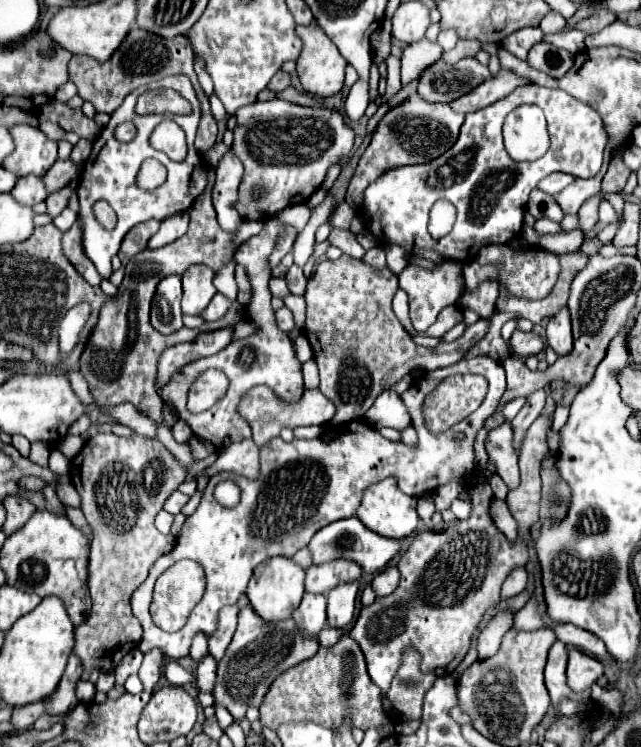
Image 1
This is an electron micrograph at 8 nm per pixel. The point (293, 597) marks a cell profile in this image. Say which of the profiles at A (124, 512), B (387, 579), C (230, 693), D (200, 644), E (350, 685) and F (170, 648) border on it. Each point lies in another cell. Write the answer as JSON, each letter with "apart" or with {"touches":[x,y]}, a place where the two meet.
{"A":"apart","B":"apart","C":{"touches":[264,617]},"D":"apart","E":"apart","F":{"touches":[260,565]}}

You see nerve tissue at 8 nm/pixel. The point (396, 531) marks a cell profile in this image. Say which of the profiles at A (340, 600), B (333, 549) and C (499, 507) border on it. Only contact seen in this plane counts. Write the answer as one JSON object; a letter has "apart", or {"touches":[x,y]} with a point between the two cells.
{"A":"apart","B":{"touches":[375,531]},"C":"apart"}

